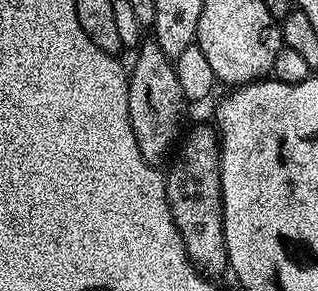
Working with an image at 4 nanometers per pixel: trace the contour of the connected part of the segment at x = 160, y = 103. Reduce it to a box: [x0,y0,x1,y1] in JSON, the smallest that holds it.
[128,40,188,166]

